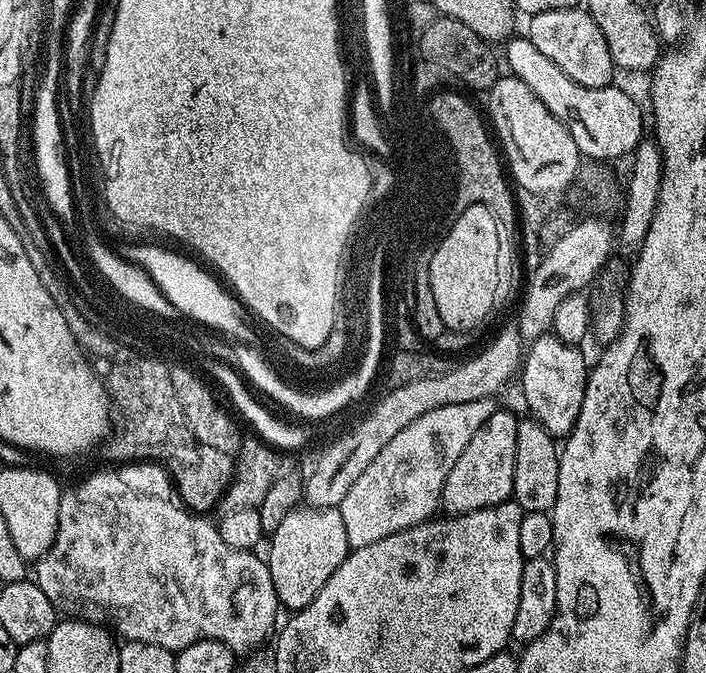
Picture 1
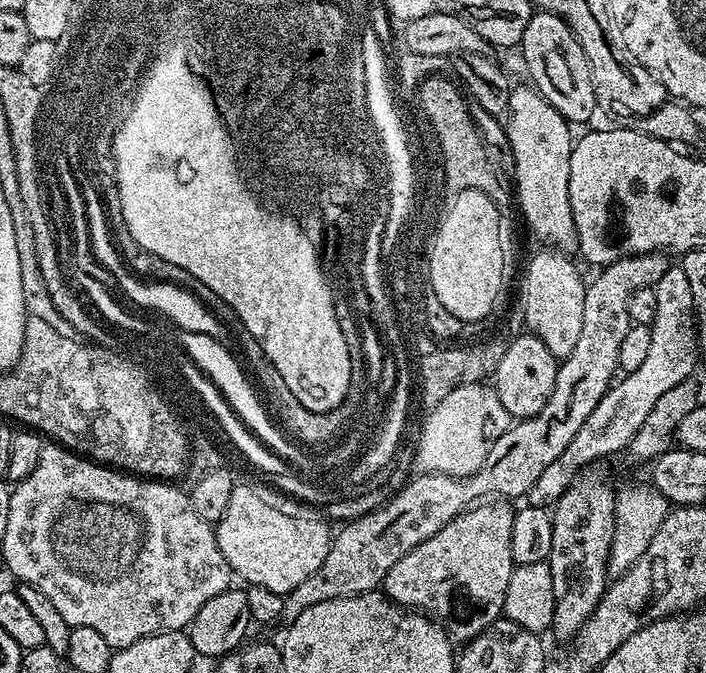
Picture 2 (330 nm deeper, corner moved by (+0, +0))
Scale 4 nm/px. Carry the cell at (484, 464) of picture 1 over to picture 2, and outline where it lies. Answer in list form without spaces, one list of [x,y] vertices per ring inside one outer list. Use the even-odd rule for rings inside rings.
[[[496,498],[491,502],[480,502],[468,509],[467,512],[458,514],[450,522],[446,522],[446,526],[442,526],[442,530],[438,530],[438,534],[434,534],[430,538],[426,538],[426,542],[422,542],[418,546],[414,546],[414,550],[410,550],[402,558],[398,558],[398,562],[394,562],[394,566],[390,566],[390,570],[386,574],[382,591],[389,600],[400,605],[402,608],[415,610],[424,613],[425,616],[431,616],[437,624],[441,625],[449,637],[457,645],[463,646],[472,640],[478,634],[490,627],[495,620],[501,619],[504,611],[504,599],[506,598],[506,586],[510,586],[510,574],[514,567],[512,562],[512,551],[510,550],[510,530],[514,530],[514,518],[516,517],[513,505],[507,499]]]

